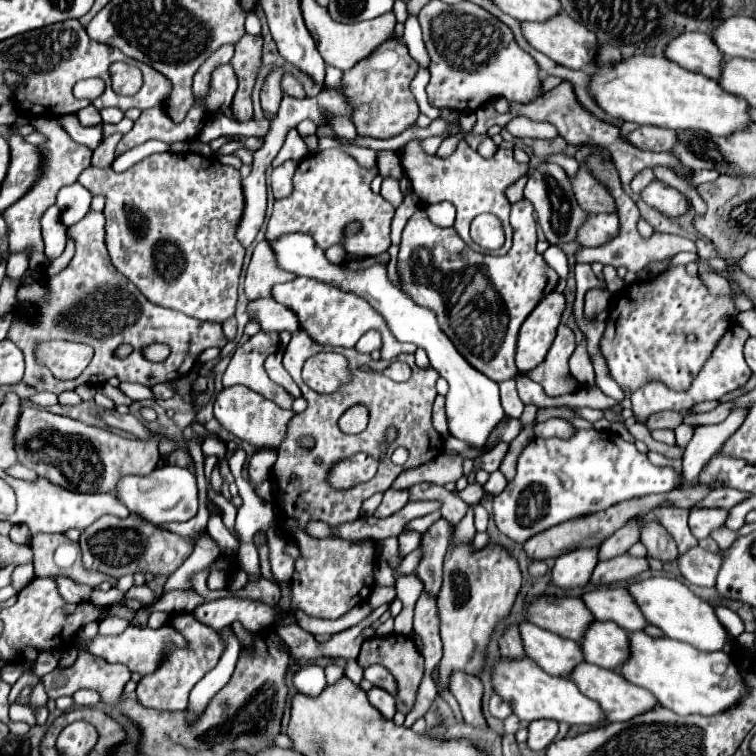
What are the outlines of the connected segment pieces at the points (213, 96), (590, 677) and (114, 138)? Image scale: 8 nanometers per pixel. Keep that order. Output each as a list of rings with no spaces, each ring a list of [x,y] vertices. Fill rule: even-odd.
[[[223,65],[215,77],[213,77],[213,83],[211,83],[211,91],[205,99],[205,105],[211,113],[223,113],[231,101],[233,101],[233,95],[235,95],[235,89],[237,89],[237,81],[235,81],[235,71],[231,69],[231,65]]]
[[[585,661],[579,663],[569,673],[569,679],[579,687],[579,691],[585,697],[599,703],[605,719],[609,719],[609,721],[627,721],[627,719],[651,709],[651,705],[657,705],[657,701],[655,701],[655,697],[651,697],[651,693],[647,693],[643,687],[631,685],[629,681],[623,681],[623,677],[619,677],[617,671],[609,671],[609,669],[603,669],[603,667],[585,663]]]
[[[111,135],[111,137],[107,137],[105,141],[103,141],[103,145],[99,145],[99,149],[95,149],[95,153],[93,153],[93,163],[95,165],[99,165],[99,167],[111,167],[111,163],[113,163],[113,159],[115,159],[115,145],[119,143],[119,139],[121,139],[123,135]]]

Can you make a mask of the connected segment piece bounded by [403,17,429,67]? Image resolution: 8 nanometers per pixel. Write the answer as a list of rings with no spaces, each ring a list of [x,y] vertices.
[[[407,17],[407,21],[405,21],[405,33],[403,33],[403,43],[407,45],[411,57],[421,67],[429,65],[429,55],[427,55],[427,49],[423,45],[423,37],[421,37],[421,29],[419,29],[417,17]]]

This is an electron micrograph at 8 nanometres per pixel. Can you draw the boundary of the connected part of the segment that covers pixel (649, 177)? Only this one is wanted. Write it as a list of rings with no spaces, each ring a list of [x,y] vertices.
[[[645,169],[643,173],[639,173],[639,177],[635,177],[635,181],[631,181],[631,191],[639,195],[651,181],[655,181],[655,175],[651,169]]]

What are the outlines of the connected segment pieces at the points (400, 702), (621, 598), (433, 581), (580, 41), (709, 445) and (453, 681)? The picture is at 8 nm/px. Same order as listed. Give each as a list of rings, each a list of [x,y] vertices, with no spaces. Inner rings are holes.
[[[397,633],[387,635],[387,637],[371,637],[371,639],[367,639],[363,643],[357,661],[359,661],[361,667],[369,667],[373,663],[379,663],[379,665],[387,667],[391,671],[391,675],[395,677],[395,681],[397,681],[397,711],[401,711],[401,713],[407,715],[413,709],[415,697],[417,697],[417,689],[419,689],[419,683],[421,683],[423,673],[425,673],[423,657],[417,651],[413,639],[397,635]]]
[[[597,587],[583,593],[581,599],[595,619],[613,621],[627,633],[641,631],[647,623],[623,587]]]
[[[445,519],[435,521],[419,541],[419,549],[423,551],[423,557],[415,569],[415,575],[423,583],[423,591],[431,597],[437,597],[441,587],[441,575],[443,575],[443,557],[447,553],[449,535],[453,525]]]
[[[567,15],[549,17],[547,21],[523,21],[521,31],[533,49],[541,51],[549,59],[555,59],[559,65],[565,65],[569,69],[581,69],[585,63],[593,63],[595,35],[589,29],[583,29],[583,25],[579,25],[577,21],[571,21],[571,17]]]
[[[737,407],[723,423],[695,429],[693,439],[689,441],[683,453],[683,463],[685,463],[683,475],[687,477],[689,485],[695,481],[695,477],[699,477],[699,471],[711,459],[711,455],[719,451],[723,443],[731,437],[731,433],[745,421],[747,413],[749,413],[749,407]]]
[[[455,671],[449,677],[449,691],[455,695],[461,715],[467,723],[475,727],[487,727],[483,713],[481,713],[481,695],[483,685],[475,675],[467,675],[463,671]]]

